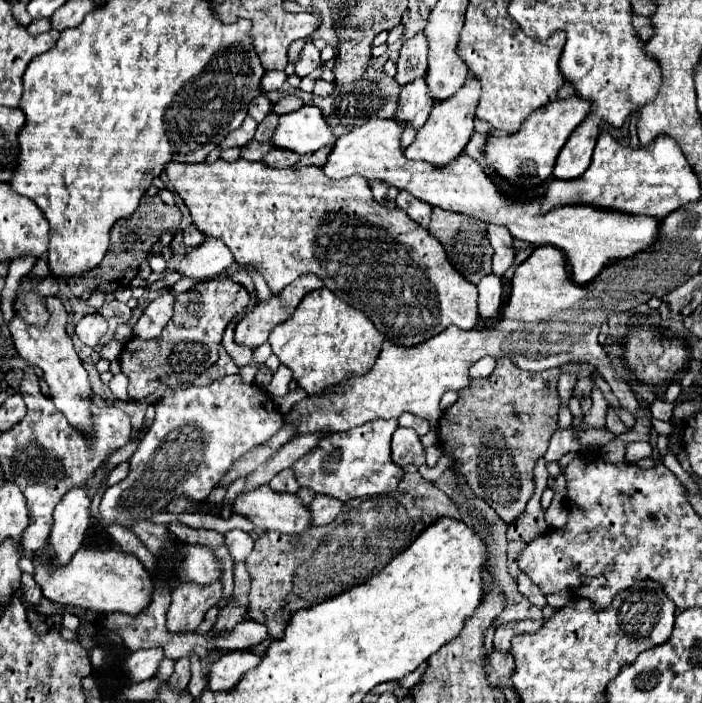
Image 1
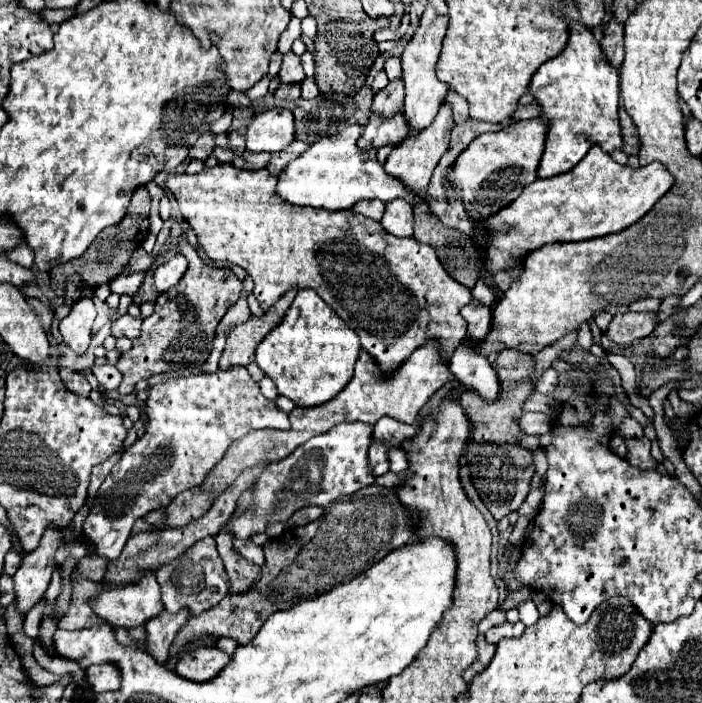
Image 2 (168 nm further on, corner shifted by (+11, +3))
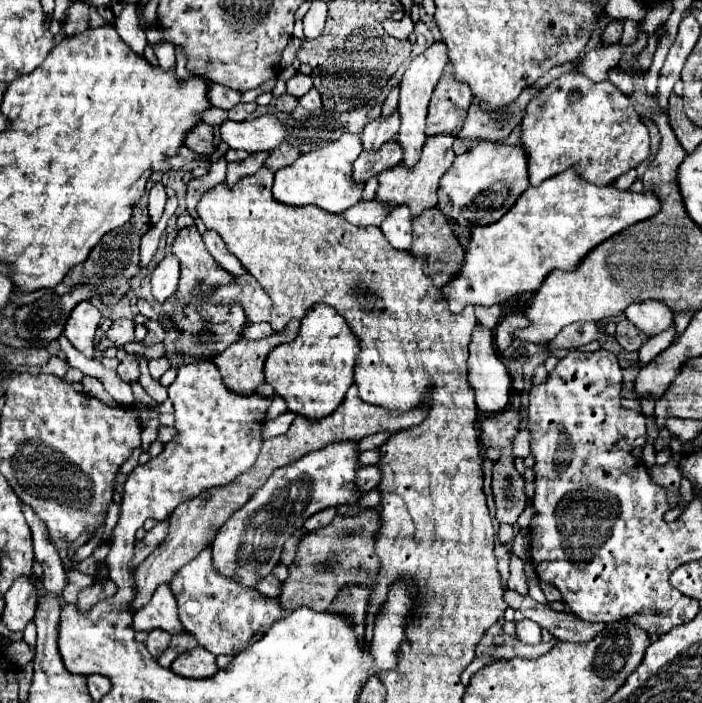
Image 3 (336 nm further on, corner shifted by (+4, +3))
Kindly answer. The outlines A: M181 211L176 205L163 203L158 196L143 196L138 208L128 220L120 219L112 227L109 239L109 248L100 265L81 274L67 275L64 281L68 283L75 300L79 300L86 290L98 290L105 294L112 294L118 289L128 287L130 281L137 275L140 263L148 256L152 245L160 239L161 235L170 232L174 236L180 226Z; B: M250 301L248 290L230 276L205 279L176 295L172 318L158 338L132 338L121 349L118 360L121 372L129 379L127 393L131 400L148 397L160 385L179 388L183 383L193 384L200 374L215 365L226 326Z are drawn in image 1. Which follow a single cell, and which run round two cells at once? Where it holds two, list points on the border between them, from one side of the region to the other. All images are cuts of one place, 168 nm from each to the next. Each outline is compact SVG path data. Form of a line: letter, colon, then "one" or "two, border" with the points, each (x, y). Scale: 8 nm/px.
A: one
B: one

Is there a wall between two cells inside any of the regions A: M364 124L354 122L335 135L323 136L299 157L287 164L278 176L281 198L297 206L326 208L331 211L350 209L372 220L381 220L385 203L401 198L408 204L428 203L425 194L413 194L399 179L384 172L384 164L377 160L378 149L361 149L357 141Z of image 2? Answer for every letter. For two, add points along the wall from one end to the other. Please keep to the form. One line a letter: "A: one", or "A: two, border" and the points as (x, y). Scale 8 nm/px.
A: two, border (386, 202), (378, 198), (361, 199), (350, 209)

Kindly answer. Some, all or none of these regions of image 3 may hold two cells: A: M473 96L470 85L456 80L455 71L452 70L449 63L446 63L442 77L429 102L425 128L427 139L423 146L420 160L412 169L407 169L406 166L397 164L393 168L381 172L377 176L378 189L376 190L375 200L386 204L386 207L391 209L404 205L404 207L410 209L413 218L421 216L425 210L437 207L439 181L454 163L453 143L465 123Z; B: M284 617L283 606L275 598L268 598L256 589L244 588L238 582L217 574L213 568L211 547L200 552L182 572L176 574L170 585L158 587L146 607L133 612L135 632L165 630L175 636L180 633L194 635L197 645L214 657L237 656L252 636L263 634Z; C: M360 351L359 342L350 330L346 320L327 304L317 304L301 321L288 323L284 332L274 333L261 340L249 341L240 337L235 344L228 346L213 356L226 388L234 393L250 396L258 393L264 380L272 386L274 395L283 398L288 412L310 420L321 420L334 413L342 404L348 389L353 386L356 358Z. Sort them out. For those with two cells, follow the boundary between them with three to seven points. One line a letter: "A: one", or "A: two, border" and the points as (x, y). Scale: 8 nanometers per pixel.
A: two, border (454, 137), (447, 133), (440, 133), (427, 138)
B: two, border (169, 585), (177, 604), (178, 619), (187, 632)
C: two, border (301, 321), (296, 337), (290, 342), (277, 344), (267, 354), (263, 367), (265, 379)

